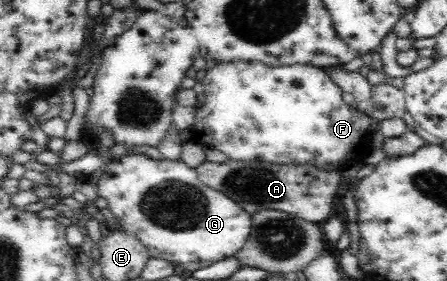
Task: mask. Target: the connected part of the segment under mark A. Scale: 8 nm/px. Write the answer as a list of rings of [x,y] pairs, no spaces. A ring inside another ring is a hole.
[[[206,161],[196,169],[196,172],[200,182],[234,200],[249,215],[261,210],[279,210],[317,224],[322,224],[333,216],[335,212],[333,198],[337,197],[336,191],[343,175],[337,171],[323,172],[309,164],[293,167],[260,161],[228,161],[225,164]]]

